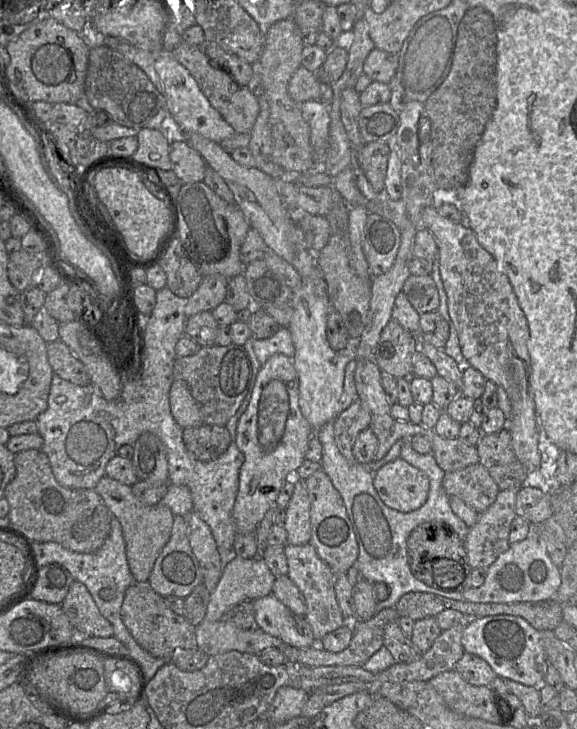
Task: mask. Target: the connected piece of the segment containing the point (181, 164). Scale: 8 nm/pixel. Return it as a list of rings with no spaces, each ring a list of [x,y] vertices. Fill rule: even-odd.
[[[172,140],[169,157],[173,165],[172,170],[183,183],[203,181],[207,165],[186,140]]]

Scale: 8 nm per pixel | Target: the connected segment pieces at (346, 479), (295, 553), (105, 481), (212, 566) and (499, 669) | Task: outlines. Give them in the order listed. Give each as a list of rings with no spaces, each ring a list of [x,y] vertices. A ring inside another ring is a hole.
[[[328,422],[320,430],[314,432],[322,445],[321,469],[329,476],[345,504],[347,514],[352,523],[359,554],[356,565],[362,577],[376,583],[384,582],[390,588],[389,597],[376,604],[376,613],[384,608],[393,608],[398,600],[408,592],[426,592],[444,598],[463,601],[462,592],[445,592],[429,587],[418,580],[411,572],[408,562],[407,539],[414,528],[428,521],[443,521],[449,524],[459,538],[464,541],[469,527],[454,514],[449,504],[449,496],[443,487],[443,471],[437,464],[433,454],[421,454],[415,451],[409,440],[397,441],[388,453],[380,460],[370,464],[361,464],[347,460],[339,451],[334,438],[334,422]],[[401,457],[426,474],[429,479],[429,493],[426,502],[417,510],[403,513],[386,506],[373,484],[374,473],[390,461]]]
[[[309,542],[305,545],[285,544],[285,554],[288,562],[288,577],[302,593],[305,604],[305,619],[309,623],[316,642],[320,642],[328,633],[350,623],[338,605],[335,593],[335,573],[318,555]]]
[[[106,475],[98,482],[95,491],[101,496],[112,516],[121,524],[127,562],[134,581],[147,582],[157,556],[170,538],[175,516],[161,503],[153,506],[142,504],[133,494],[131,486]]]
[[[192,511],[185,517],[190,546],[202,570],[202,583],[211,592],[223,570],[216,542],[209,526],[197,512]]]
[[[498,614],[474,619],[464,628],[461,643],[464,651],[484,659],[496,676],[532,687],[544,683],[546,656],[540,631],[520,616]]]

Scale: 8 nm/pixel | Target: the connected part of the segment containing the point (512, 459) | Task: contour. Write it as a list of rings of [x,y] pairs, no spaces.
[[[507,428],[482,434],[476,449],[479,463],[489,472],[499,490],[523,487],[528,473],[513,451]]]

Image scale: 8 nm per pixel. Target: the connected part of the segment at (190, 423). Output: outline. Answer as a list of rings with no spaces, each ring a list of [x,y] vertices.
[[[173,381],[169,391],[169,403],[171,414],[180,427],[190,428],[203,424],[201,411],[185,381]]]

